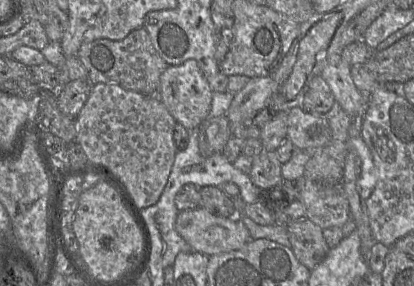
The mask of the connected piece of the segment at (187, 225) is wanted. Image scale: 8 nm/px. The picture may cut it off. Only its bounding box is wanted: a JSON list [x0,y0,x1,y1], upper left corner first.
[175,207,251,256]

